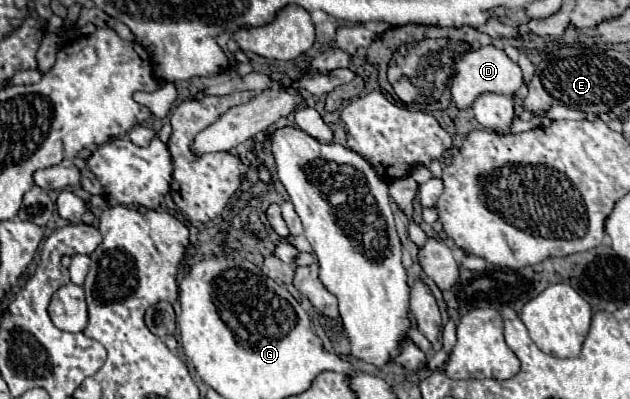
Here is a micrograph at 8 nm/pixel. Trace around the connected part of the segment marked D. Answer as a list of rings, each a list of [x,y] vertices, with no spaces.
[[[483,46],[475,52],[467,52],[457,64],[455,64],[455,76],[451,78],[451,98],[459,110],[471,108],[471,104],[477,100],[479,94],[495,92],[503,96],[515,96],[515,92],[523,84],[521,68],[507,58],[507,54],[495,46]]]

